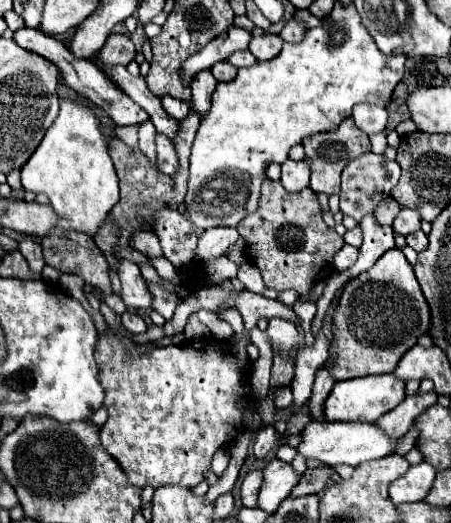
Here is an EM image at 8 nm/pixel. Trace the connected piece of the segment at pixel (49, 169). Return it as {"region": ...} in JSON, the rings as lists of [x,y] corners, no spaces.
{"region":[[[66,99],[60,103],[58,119],[46,131],[42,143],[38,145],[38,149],[34,151],[34,155],[28,159],[28,163],[22,167],[20,173],[22,173],[22,187],[26,191],[48,195],[50,205],[60,215],[58,225],[64,229],[74,229],[74,231],[84,231],[84,233],[94,235],[96,229],[100,227],[100,223],[104,221],[104,217],[110,213],[110,209],[118,203],[118,195],[120,195],[118,175],[116,175],[114,163],[108,155],[108,145],[106,145],[106,137],[100,129],[100,119],[92,111],[92,107],[82,101]]]}

